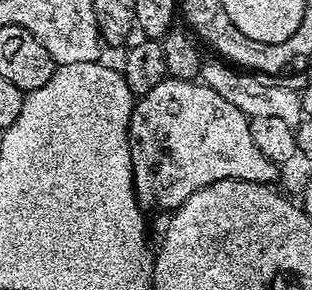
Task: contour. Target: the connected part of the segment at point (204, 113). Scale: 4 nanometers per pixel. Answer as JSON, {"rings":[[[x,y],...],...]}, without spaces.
{"rings":[[[165,78],[150,94],[139,97],[128,123],[128,149],[141,209],[161,208],[164,214],[171,213],[202,186],[223,180],[271,185],[278,166],[254,146],[249,119],[202,82]]]}

